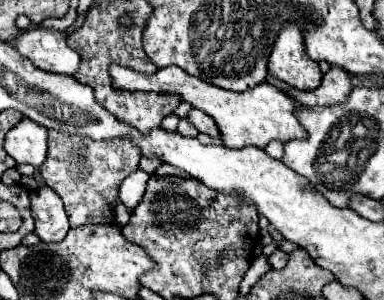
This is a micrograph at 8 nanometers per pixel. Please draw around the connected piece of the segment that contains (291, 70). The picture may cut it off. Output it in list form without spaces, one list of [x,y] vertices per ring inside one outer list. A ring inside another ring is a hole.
[[[287,22],[279,30],[267,68],[271,76],[287,82],[297,90],[315,90],[323,78],[319,64],[307,58],[303,28],[295,22]]]

